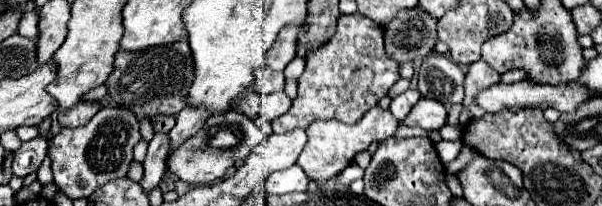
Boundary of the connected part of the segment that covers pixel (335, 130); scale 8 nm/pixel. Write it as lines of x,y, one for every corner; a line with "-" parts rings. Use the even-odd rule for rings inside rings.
380,105
372,107
358,123
354,125
346,125
340,121
314,121
306,131
308,131
308,143
302,151
302,155
298,157
298,165
304,169
304,173
312,179
312,181
328,181
334,175
338,175
340,171
344,171
356,153
366,151
370,143
374,141
384,141
388,137
392,137
398,129
398,121
394,119
394,115
388,109
382,109

